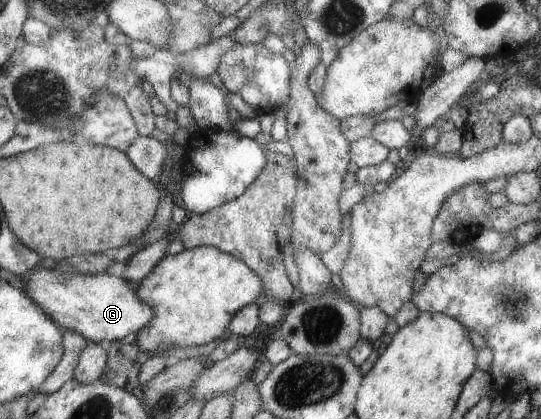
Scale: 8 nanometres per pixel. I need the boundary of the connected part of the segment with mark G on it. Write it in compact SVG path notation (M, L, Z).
M164 236L153 244L147 244L135 252L125 266L110 272L55 274L54 269L38 267L24 276L23 288L30 294L31 300L42 306L63 331L77 332L89 342L110 343L121 340L127 334L137 333L153 316L151 307L137 298L134 285L139 284L166 255L167 242Z

